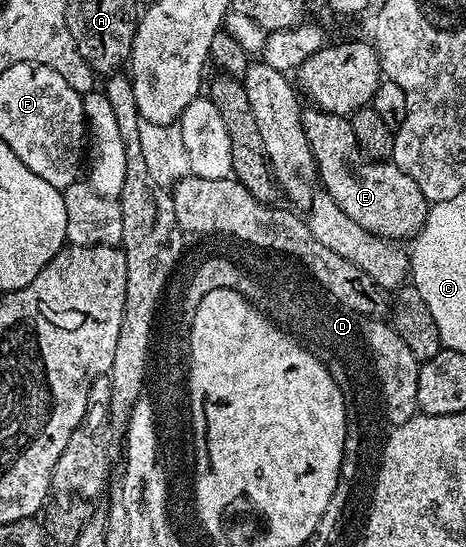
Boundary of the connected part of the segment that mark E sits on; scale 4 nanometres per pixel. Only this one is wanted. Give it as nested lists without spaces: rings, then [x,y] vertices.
[[[310,106],[303,111],[302,125],[320,180],[322,176],[321,187],[330,195],[332,202],[336,202],[336,206],[352,218],[352,222],[364,226],[364,230],[372,234],[395,242],[406,242],[418,235],[430,213],[431,203],[420,192],[420,186],[404,174],[404,170],[392,162],[368,162],[345,116],[328,114]]]

